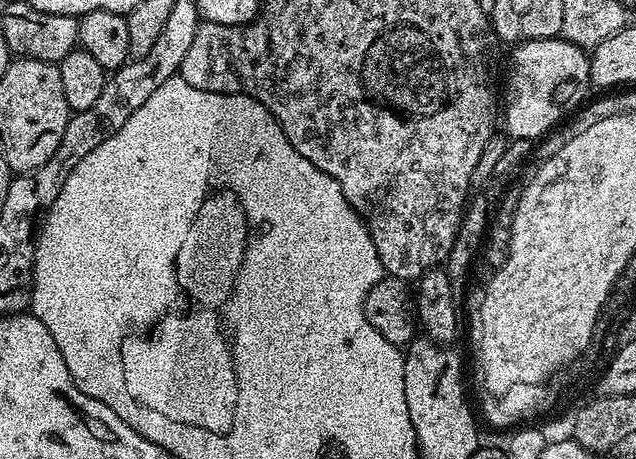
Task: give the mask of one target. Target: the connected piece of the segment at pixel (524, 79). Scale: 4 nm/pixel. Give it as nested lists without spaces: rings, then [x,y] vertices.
[[[562,36],[546,37],[536,41],[520,41],[514,46],[511,70],[507,73],[507,129],[514,140],[538,142],[554,125],[559,125],[587,97],[591,84],[591,59],[584,50],[563,40]]]

